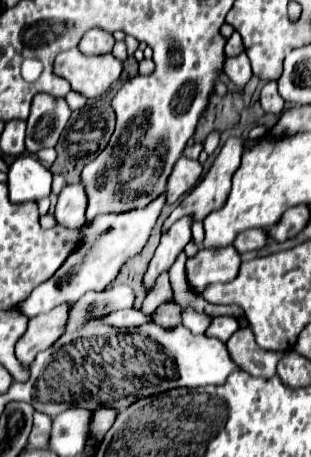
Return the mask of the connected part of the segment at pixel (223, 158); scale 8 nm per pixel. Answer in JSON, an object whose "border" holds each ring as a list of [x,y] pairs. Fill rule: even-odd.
{"border":[[[229,137],[225,141],[225,145],[221,147],[219,155],[215,157],[211,169],[199,179],[199,183],[185,195],[185,199],[175,207],[175,211],[169,215],[169,219],[165,221],[163,229],[165,227],[171,227],[171,223],[175,223],[177,219],[185,217],[185,215],[191,215],[195,221],[203,221],[207,213],[215,211],[215,207],[221,207],[229,195],[229,189],[231,189],[231,177],[233,177],[233,171],[239,169],[239,163],[241,163],[241,155],[243,155],[243,149],[245,149],[245,143],[243,139],[239,137]]]}

